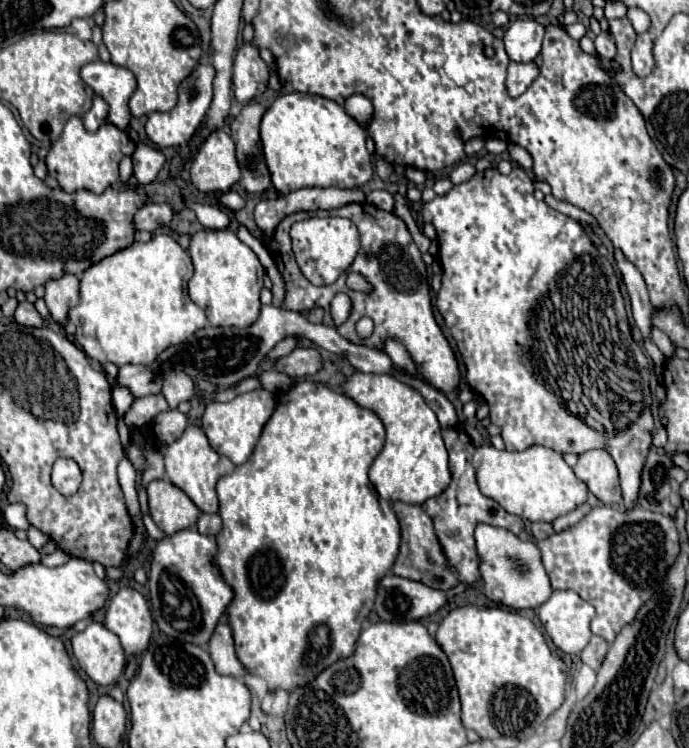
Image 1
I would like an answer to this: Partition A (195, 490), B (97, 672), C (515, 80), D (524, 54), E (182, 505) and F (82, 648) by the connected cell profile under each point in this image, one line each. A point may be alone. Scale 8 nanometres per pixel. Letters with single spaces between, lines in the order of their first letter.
A
B F
C
D
E

